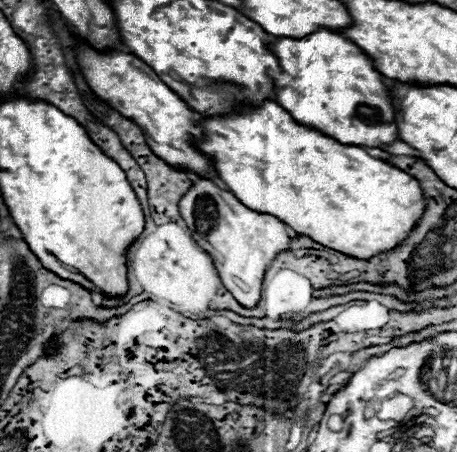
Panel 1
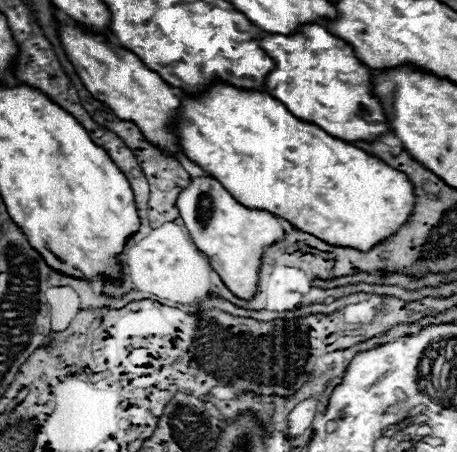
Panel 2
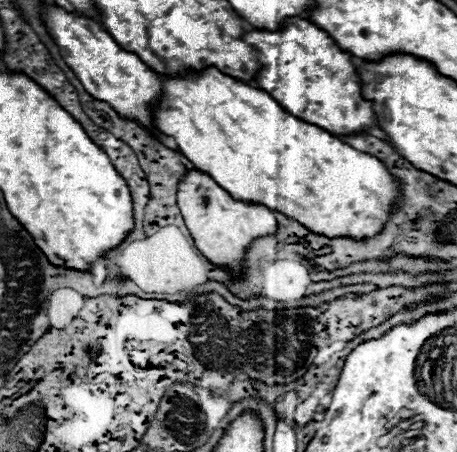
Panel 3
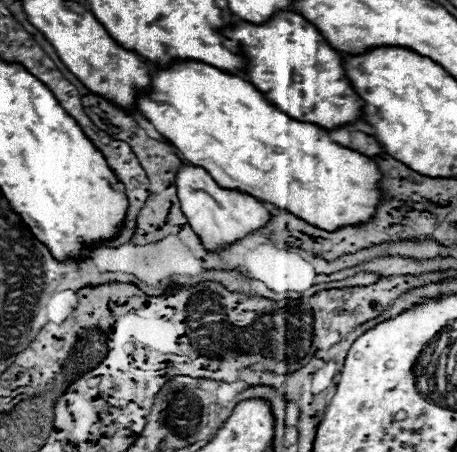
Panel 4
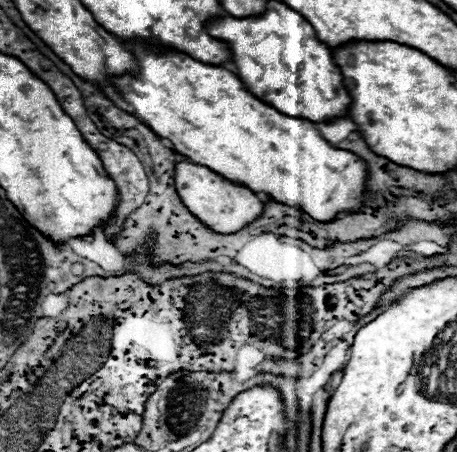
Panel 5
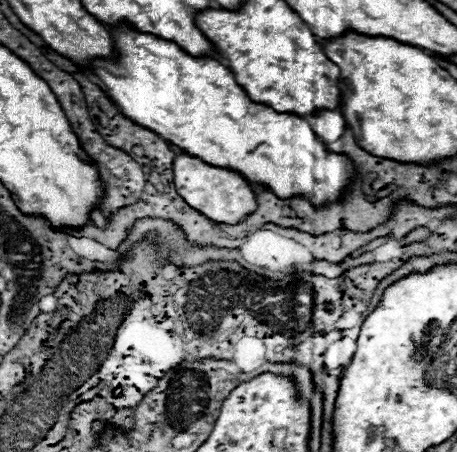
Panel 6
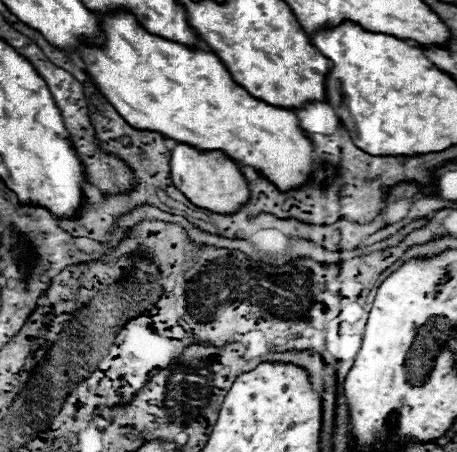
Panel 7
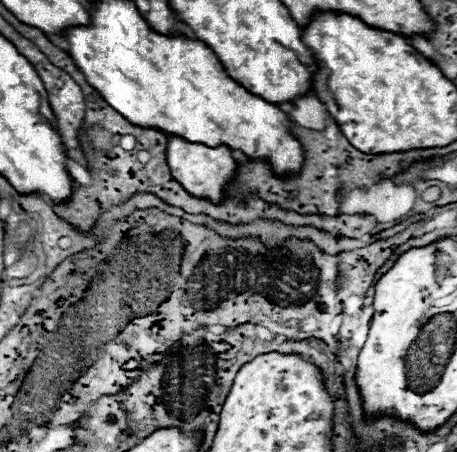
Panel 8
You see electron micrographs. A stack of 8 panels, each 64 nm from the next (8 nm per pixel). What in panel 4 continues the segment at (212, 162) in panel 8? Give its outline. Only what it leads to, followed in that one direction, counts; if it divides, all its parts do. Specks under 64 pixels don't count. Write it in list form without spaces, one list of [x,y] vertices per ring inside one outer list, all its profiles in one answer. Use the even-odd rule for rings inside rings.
[[[182,166],[180,174],[176,176],[176,188],[180,208],[208,252],[216,252],[246,238],[248,234],[264,228],[272,218],[262,202],[248,194],[240,194],[218,186],[216,180],[204,168],[198,166]]]

